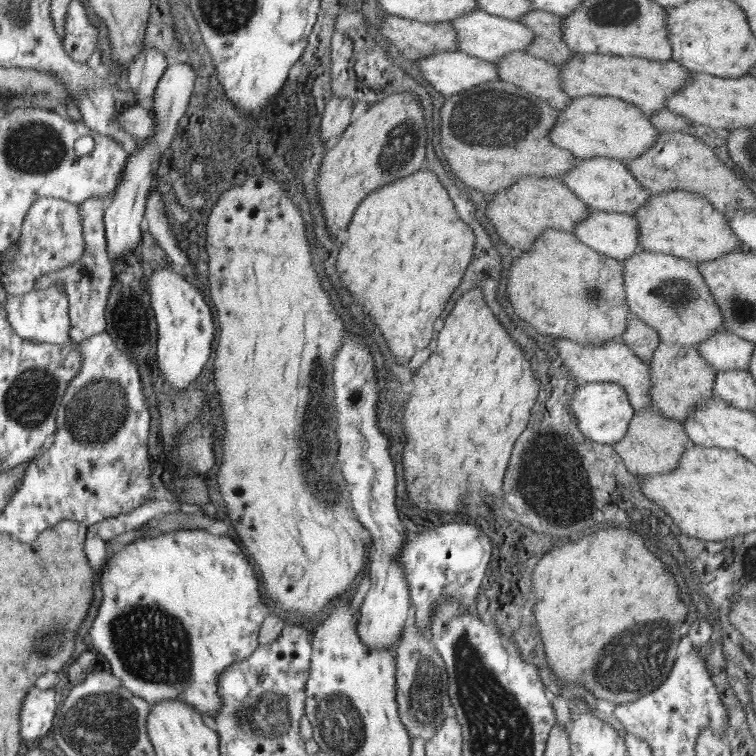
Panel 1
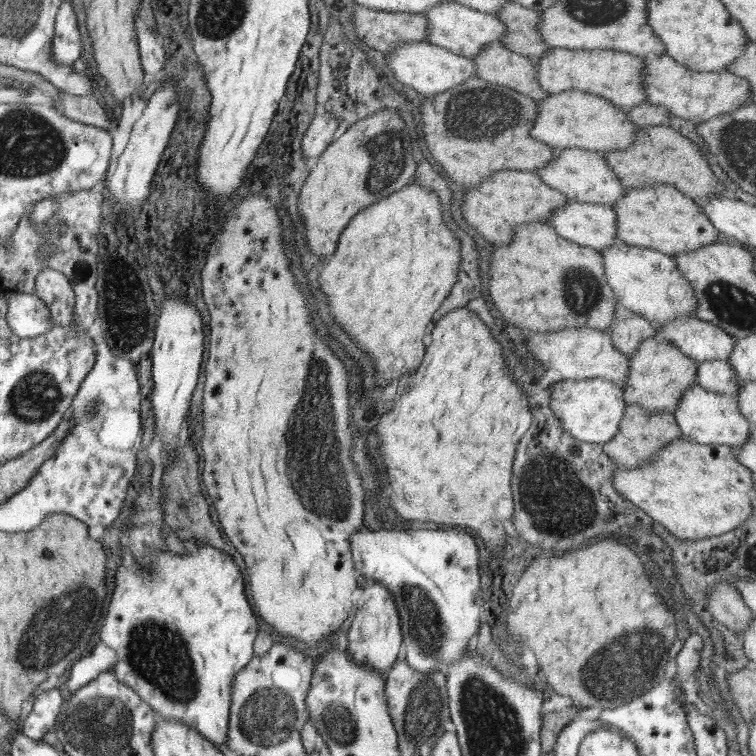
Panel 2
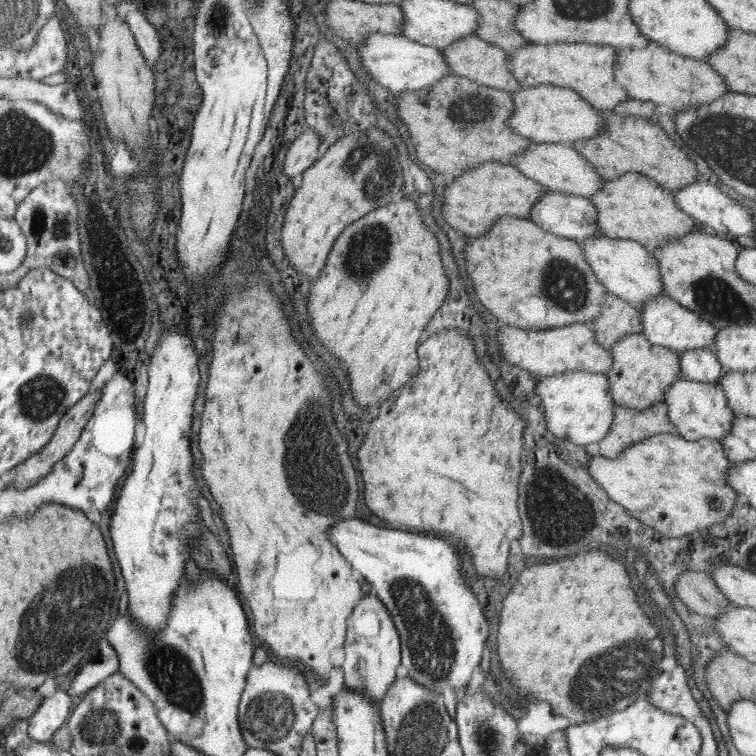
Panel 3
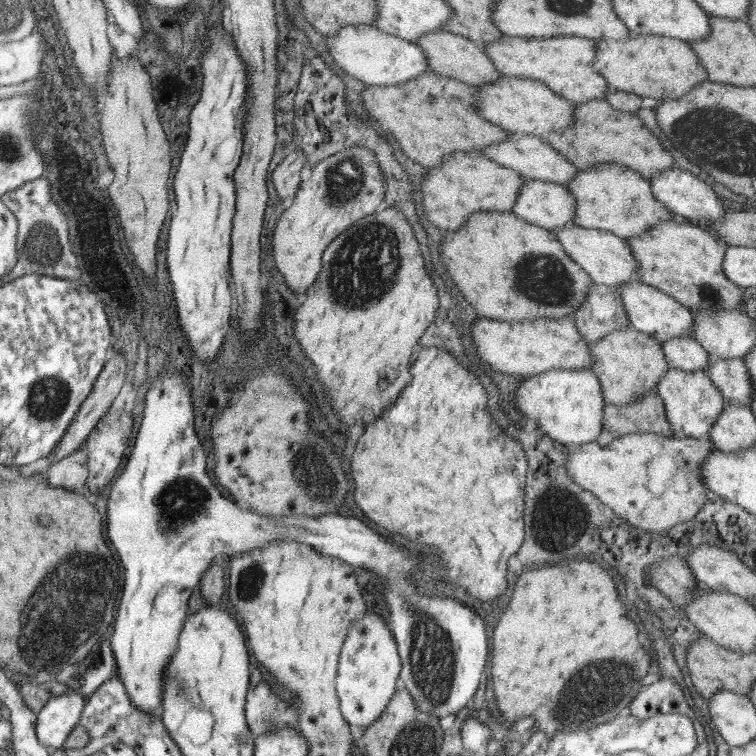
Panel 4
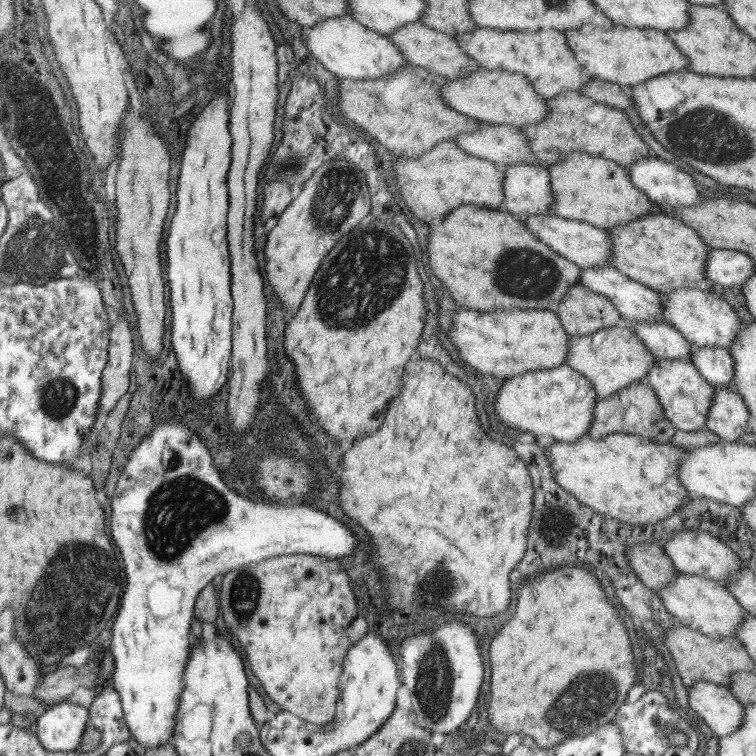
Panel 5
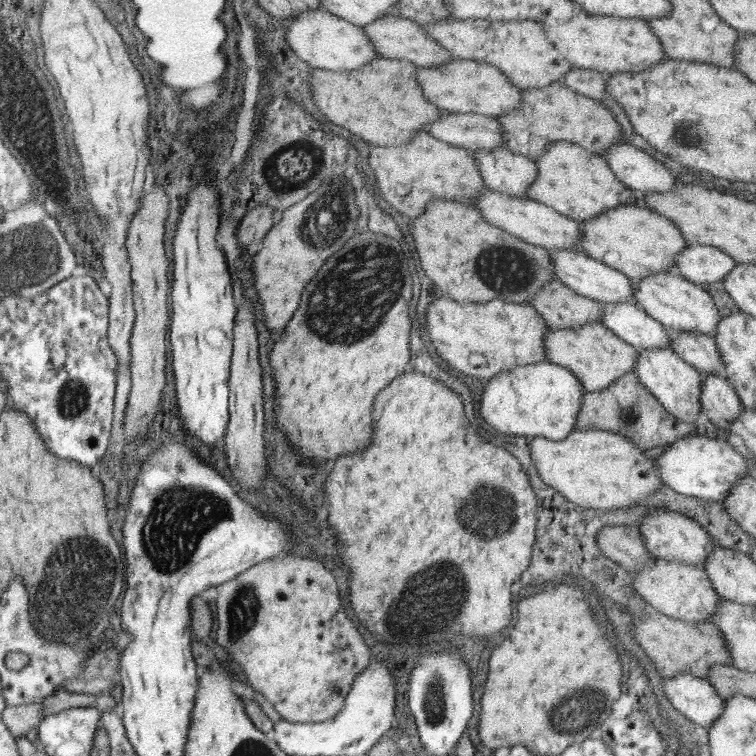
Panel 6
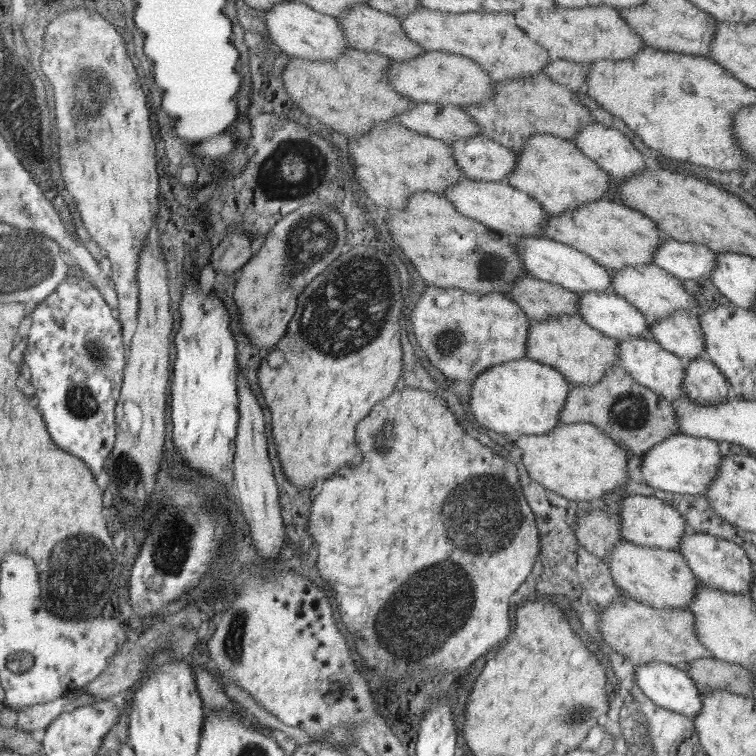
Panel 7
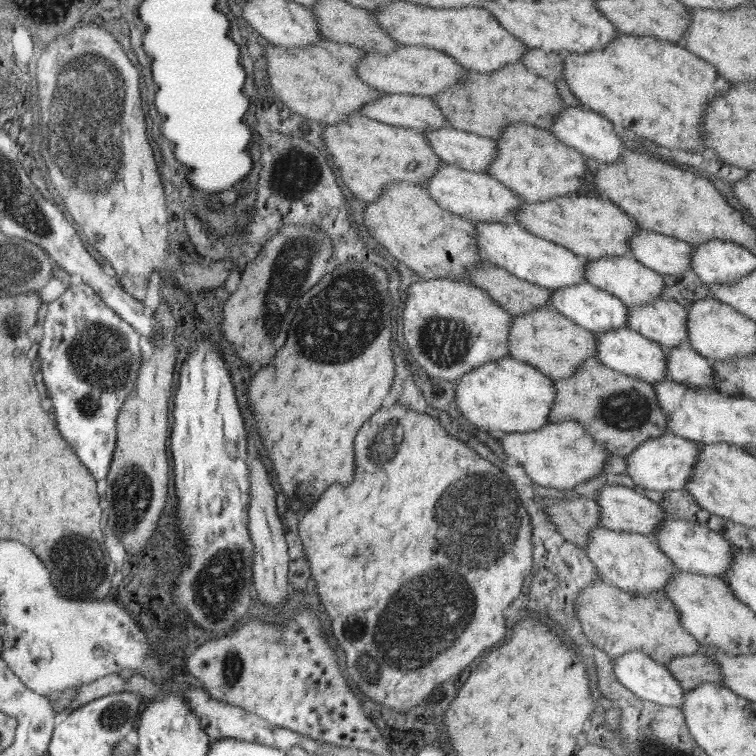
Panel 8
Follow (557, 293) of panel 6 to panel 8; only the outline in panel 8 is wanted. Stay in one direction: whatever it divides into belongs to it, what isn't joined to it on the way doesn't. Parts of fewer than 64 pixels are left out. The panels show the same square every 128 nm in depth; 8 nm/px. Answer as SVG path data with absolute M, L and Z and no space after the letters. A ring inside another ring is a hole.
M474 267L464 282L484 290L496 304L514 317L548 306L552 289L534 286L498 267Z

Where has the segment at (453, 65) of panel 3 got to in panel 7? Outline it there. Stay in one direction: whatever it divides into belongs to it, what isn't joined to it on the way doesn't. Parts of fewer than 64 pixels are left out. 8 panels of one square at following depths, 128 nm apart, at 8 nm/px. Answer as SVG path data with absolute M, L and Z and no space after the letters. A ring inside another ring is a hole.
M368 4L351 6L345 14L336 16L347 35L347 41L352 49L364 50L378 55L387 56L392 61L404 62L416 59L425 52L425 48L413 41L407 31L403 29L401 18L389 15L381 10L376 10Z

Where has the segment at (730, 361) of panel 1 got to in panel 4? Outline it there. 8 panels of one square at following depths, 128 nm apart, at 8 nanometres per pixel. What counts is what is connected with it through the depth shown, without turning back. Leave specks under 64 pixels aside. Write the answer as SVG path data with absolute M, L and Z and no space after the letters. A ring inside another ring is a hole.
M639 280L624 283L624 286L620 287L619 291L632 328L643 334L652 335L660 341L692 337L692 334L694 334L692 327L695 326L695 315L692 310L678 302L678 300L671 298L670 295L664 294L663 291L657 290L655 287L644 284Z

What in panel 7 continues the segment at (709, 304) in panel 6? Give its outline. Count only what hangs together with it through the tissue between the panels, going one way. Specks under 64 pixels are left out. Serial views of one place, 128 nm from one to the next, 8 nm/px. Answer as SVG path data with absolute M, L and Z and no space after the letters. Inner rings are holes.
M651 264L624 267L624 269L610 273L614 292L637 307L650 322L660 321L660 318L666 318L676 310L689 310L694 313L699 310L696 298L684 289L683 280L658 266Z

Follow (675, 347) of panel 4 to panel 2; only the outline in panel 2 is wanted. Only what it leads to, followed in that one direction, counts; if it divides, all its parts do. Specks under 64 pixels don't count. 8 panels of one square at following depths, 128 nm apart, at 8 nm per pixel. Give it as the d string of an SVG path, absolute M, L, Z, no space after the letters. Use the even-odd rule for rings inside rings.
M714 359L700 362L698 365L699 378L696 384L722 395L736 396L740 388L740 378L729 362Z

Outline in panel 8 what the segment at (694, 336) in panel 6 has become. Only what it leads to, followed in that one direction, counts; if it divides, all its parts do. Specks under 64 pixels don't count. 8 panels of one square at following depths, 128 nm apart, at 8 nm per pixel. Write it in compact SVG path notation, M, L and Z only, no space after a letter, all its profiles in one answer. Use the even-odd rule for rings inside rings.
M656 299L652 303L644 305L628 306L630 310L630 321L627 322L629 330L644 336L646 339L651 339L654 342L660 343L663 348L672 346L681 346L688 344L688 318L690 317L690 310L678 304L673 300Z

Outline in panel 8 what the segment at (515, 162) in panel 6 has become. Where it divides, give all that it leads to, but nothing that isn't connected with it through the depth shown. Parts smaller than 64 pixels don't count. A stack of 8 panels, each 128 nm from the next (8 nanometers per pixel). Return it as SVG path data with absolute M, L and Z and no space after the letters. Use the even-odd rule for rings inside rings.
M450 126L423 132L444 163L455 164L464 170L487 172L499 152L495 139Z

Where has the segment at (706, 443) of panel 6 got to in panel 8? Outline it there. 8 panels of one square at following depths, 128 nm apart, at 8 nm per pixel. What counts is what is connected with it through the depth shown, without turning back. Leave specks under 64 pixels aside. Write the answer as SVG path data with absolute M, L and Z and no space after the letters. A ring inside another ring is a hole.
M670 432L658 438L652 438L637 446L634 452L626 457L628 461L628 476L635 484L645 489L666 492L672 490L686 490L687 482L695 472L695 462L699 460L701 443L692 439L685 439Z

